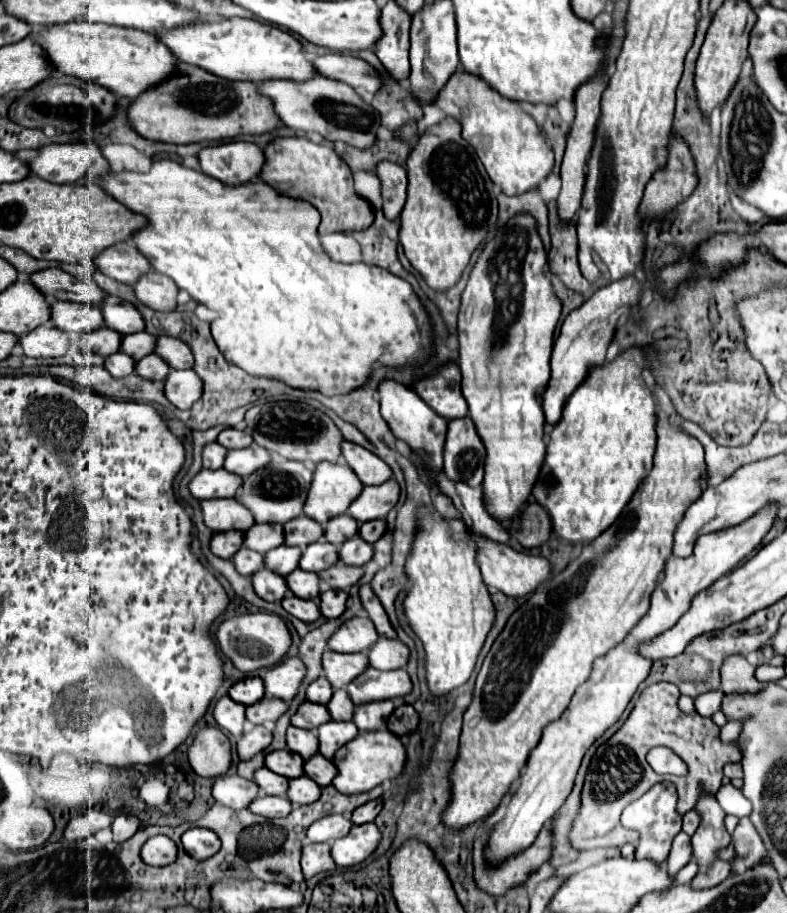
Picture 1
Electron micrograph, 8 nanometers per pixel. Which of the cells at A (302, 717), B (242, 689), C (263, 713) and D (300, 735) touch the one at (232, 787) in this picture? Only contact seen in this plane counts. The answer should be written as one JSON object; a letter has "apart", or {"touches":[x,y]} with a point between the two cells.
{"A":"apart","B":"apart","C":"apart","D":"apart"}

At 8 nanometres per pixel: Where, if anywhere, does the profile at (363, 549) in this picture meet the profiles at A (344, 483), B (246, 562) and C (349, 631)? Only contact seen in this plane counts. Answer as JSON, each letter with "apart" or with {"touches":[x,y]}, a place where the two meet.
{"A":"apart","B":"apart","C":"apart"}

